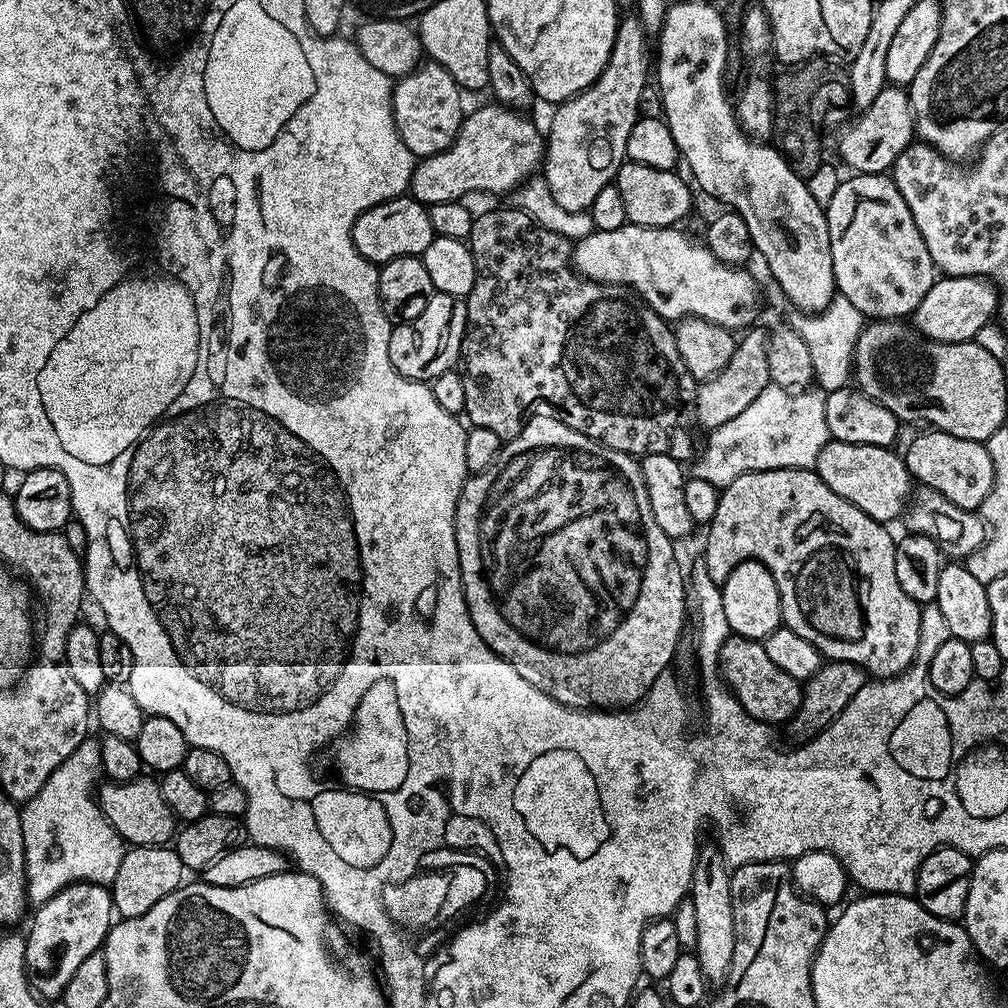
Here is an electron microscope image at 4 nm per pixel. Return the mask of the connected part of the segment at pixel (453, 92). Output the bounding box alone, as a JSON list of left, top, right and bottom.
[392,62,466,158]

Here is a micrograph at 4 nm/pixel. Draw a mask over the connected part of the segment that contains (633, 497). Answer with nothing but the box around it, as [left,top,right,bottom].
[456,414,686,710]

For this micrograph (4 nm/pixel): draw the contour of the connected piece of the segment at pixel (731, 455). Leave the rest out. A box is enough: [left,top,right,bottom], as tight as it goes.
[694,295,866,489]

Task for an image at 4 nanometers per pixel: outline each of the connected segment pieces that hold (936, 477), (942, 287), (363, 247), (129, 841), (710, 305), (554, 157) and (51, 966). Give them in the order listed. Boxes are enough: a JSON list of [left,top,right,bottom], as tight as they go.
[[903,430,995,509],[914,276,998,344],[352,194,433,266],[98,778,178,848],[572,223,762,330],[542,14,650,212],[24,884,112,1001]]

